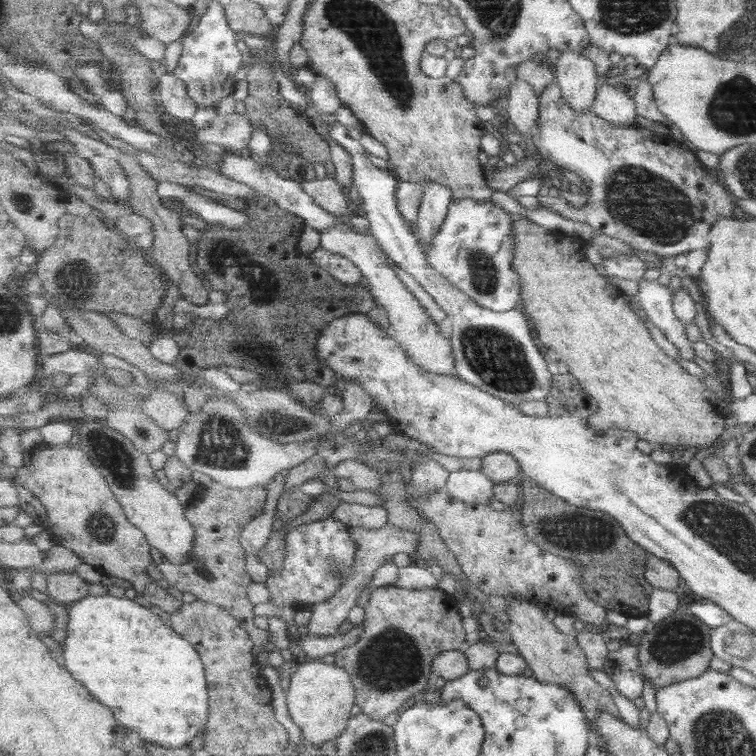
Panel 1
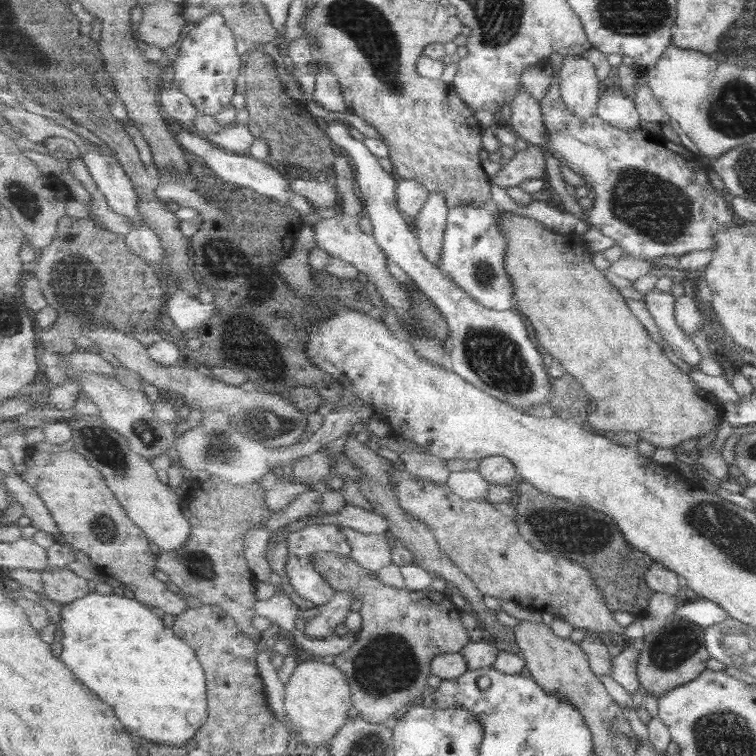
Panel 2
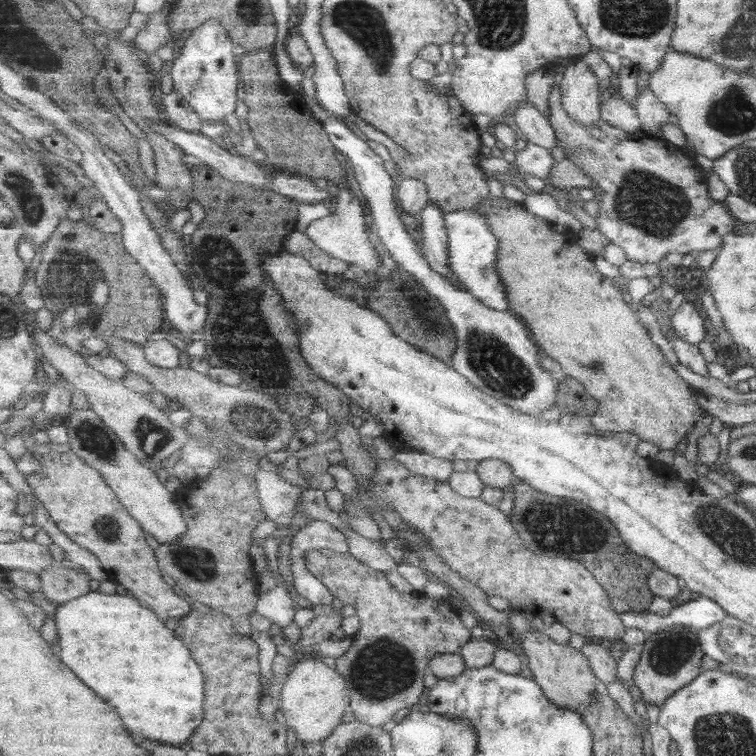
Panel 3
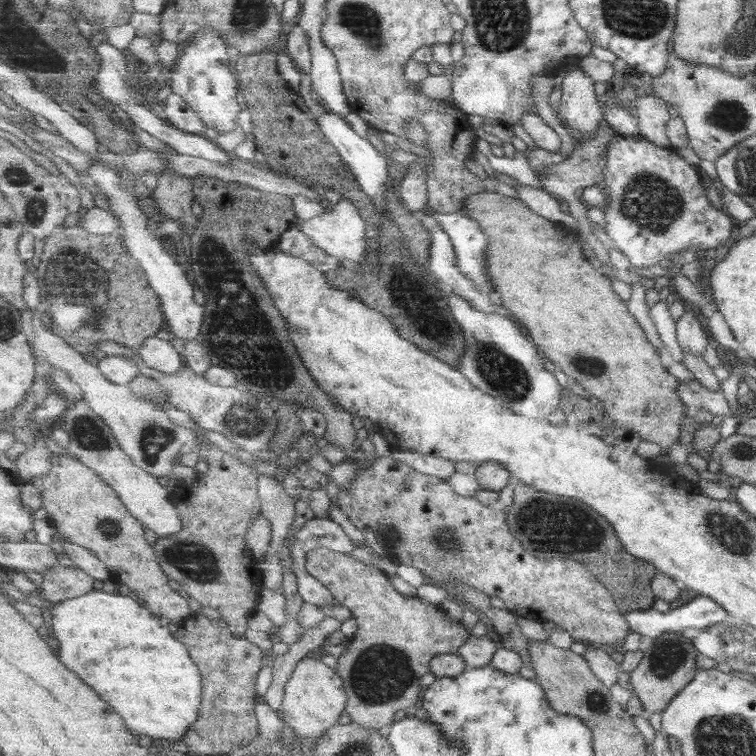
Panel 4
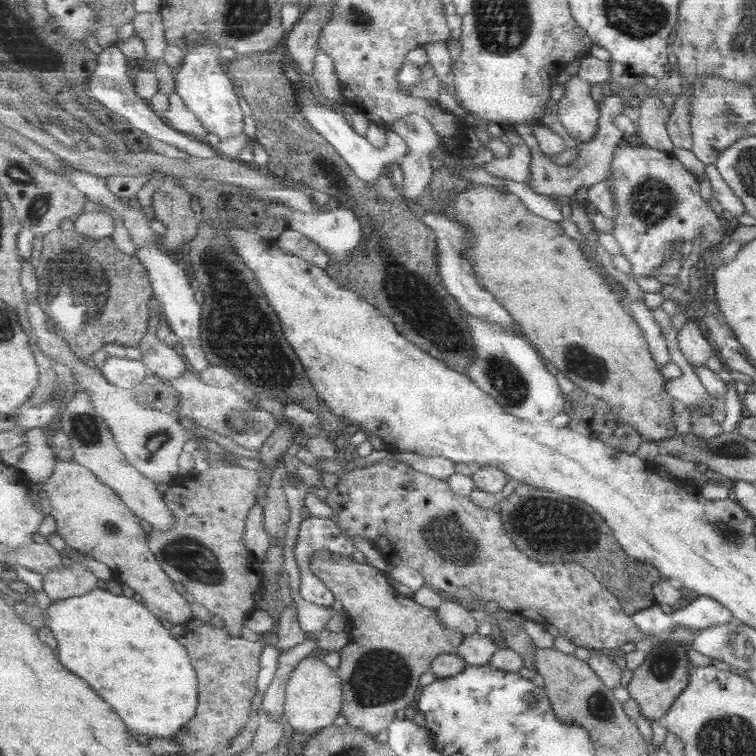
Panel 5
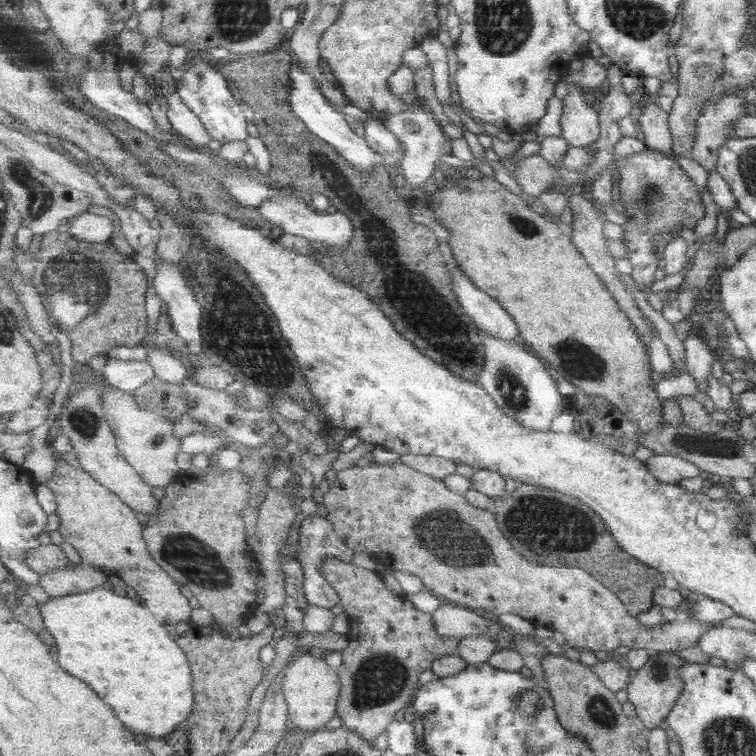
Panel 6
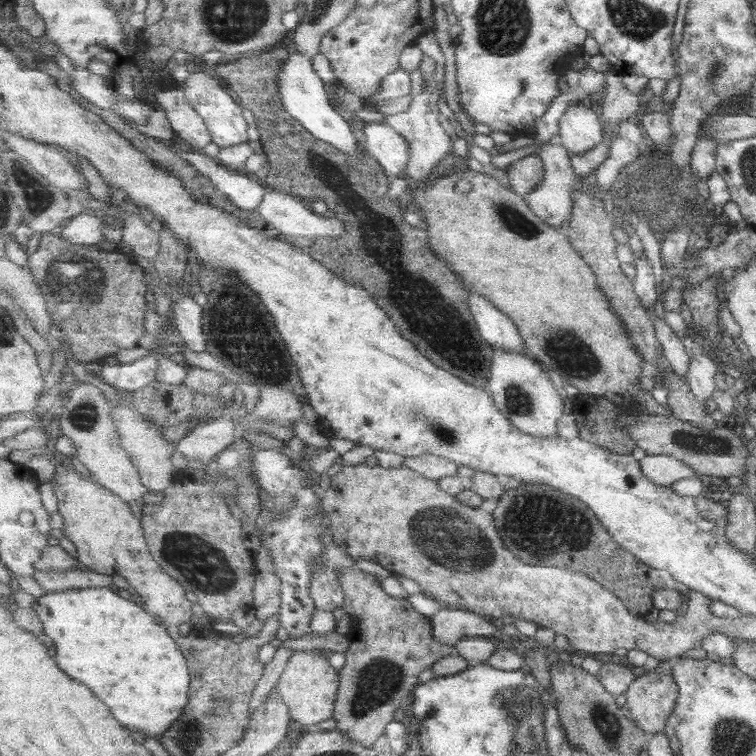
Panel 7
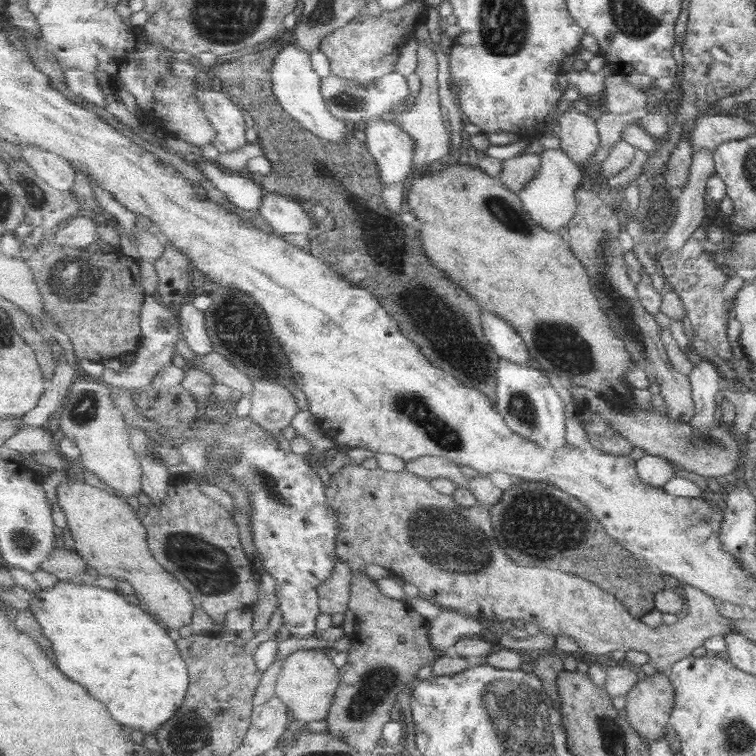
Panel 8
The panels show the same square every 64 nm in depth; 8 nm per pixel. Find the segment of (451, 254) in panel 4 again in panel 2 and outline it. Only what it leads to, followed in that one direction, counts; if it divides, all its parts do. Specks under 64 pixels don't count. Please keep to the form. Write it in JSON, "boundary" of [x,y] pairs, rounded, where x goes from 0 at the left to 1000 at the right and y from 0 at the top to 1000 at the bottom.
{"boundary":[[[569,255],[562,274],[546,294],[560,337],[575,349],[583,345],[583,329],[595,284],[591,261],[586,255]]]}

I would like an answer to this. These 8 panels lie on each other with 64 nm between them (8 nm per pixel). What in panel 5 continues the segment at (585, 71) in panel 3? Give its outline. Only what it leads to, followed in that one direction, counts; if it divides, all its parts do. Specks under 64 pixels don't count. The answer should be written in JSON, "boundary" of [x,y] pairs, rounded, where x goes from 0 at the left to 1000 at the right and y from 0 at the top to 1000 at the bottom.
{"boundary":[[[755,101],[749,108],[749,119],[743,122],[742,131],[738,136],[738,152],[742,161],[749,167],[753,177],[761,181],[766,189],[779,188],[791,176],[792,157],[795,146],[791,132],[782,128],[782,110],[767,101]]]}

